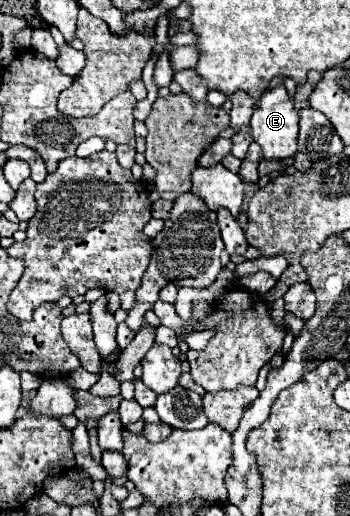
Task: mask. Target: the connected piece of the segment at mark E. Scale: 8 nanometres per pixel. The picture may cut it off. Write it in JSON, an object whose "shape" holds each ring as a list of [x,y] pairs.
{"shape":[[[280,84],[274,90],[262,94],[262,98],[254,106],[252,114],[252,138],[260,144],[266,160],[284,160],[296,154],[296,138],[298,138],[298,110],[294,108],[292,98],[286,88]]]}

